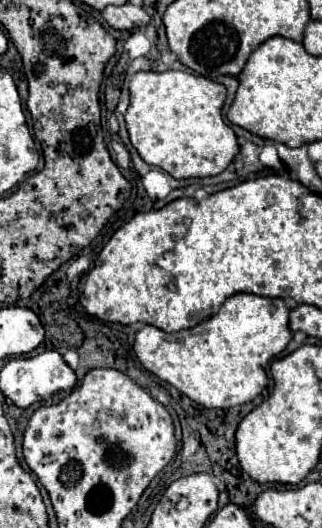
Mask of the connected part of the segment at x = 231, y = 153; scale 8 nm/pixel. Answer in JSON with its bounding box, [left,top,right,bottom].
[124,71,238,179]

